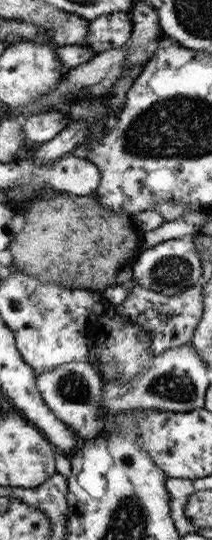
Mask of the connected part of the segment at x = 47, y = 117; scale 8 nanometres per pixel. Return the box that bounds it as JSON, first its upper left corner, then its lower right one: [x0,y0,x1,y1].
[22,114,70,143]

